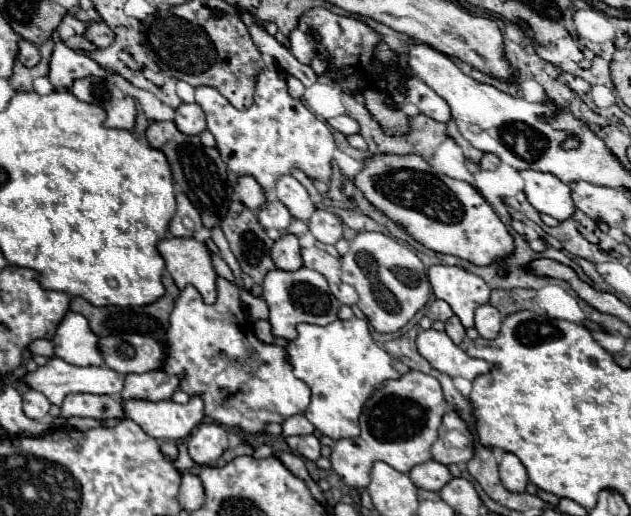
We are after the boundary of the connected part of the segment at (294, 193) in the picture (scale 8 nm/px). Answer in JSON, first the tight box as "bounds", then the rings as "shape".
{"bounds":[274,176,316,220],"shape":[[[286,176],[286,178],[280,178],[278,180],[278,186],[274,188],[276,192],[276,198],[290,210],[290,214],[298,220],[308,220],[312,216],[312,212],[316,210],[314,202],[310,200],[308,192],[304,190],[304,186],[292,178],[292,176]]]}

